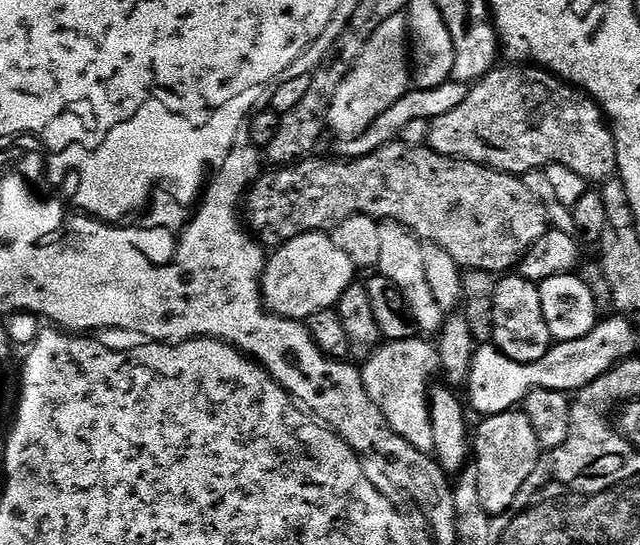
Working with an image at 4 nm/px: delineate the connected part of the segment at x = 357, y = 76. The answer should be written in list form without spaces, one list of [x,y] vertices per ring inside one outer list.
[[[402,16],[380,20],[379,25],[370,33],[359,57],[344,75],[337,93],[333,95],[327,113],[327,128],[332,134],[340,133],[338,136],[346,139],[363,133],[398,97],[404,97],[408,93],[408,41],[409,30]]]

